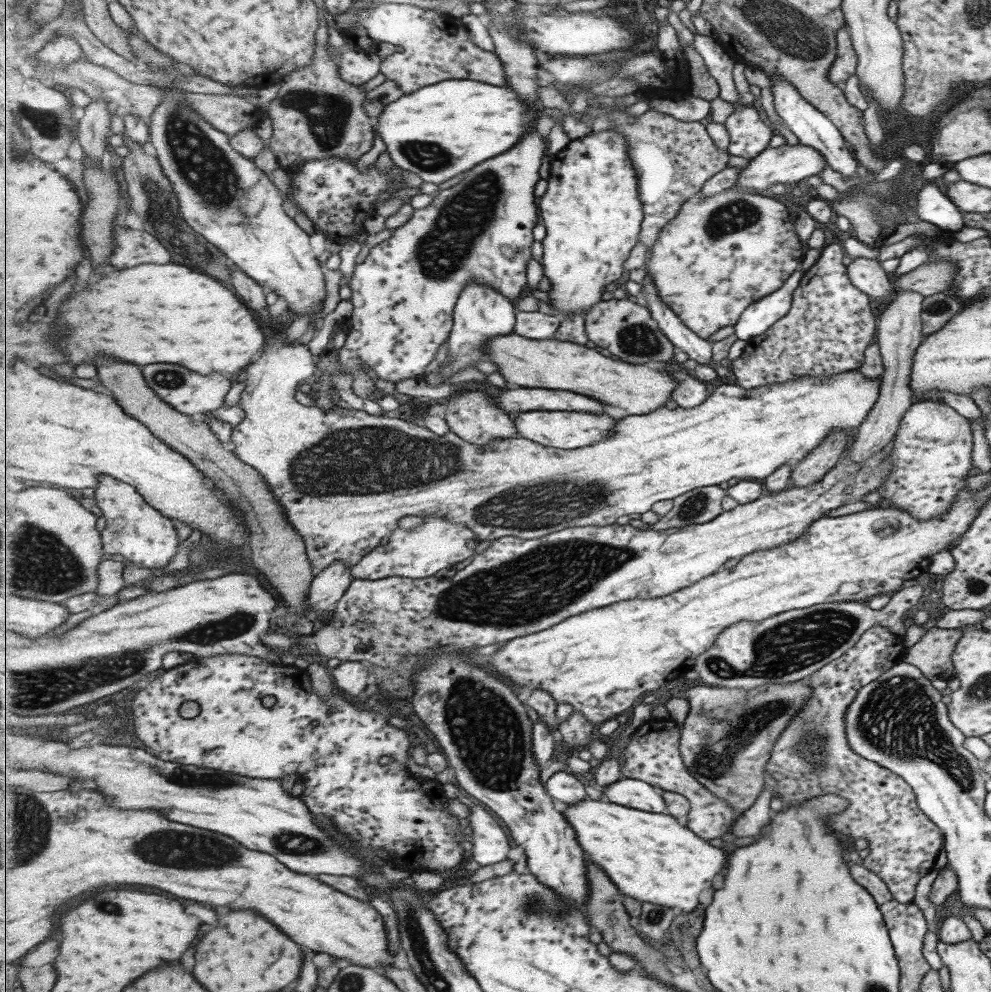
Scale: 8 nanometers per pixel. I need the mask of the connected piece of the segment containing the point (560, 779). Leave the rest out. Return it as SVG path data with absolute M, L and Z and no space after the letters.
M569 770L553 774L545 783L546 791L550 793L560 805L574 805L589 798L585 786L575 778Z

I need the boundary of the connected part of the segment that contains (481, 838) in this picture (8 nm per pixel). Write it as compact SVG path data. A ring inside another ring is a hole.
M473 805L469 808L471 834L468 840L472 846L474 860L481 866L502 863L511 852L511 842L501 824L485 808Z

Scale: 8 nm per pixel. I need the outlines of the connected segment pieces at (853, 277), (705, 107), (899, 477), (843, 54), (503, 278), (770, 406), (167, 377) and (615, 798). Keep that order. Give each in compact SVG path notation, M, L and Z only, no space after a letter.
M863 257L853 258L846 269L851 285L863 292L863 295L878 302L892 300L894 290L890 275L881 269L878 261Z
M635 92L635 94L640 97L639 101L649 101L649 110L664 112L683 122L701 122L703 118L707 119L711 114L710 101L699 97L685 96L682 99L649 99L639 92Z
M925 399L911 403L897 428L889 456L890 472L875 492L882 502L889 499L889 507L904 510L916 519L938 519L975 472L970 455L971 426L964 416L946 404Z
M843 24L836 32L836 55L829 67L827 76L837 86L853 75L856 69L857 59L852 47L848 28Z
M537 120L535 124L531 126L531 132L527 132L527 136L523 136L523 140L519 141L519 144L515 144L515 148L511 149L511 152L505 152L503 156L497 156L495 160L487 160L487 164L481 164L477 166L475 170L471 170L463 182L459 182L457 185L443 190L436 194L434 204L430 204L427 208L414 209L411 218L401 227L392 231L392 237L375 245L369 250L369 254L366 259L356 265L352 277L349 280L349 287L352 290L352 297L350 302L354 304L354 314L350 316L347 321L348 335L343 347L337 350L338 362L340 362L340 368L347 374L355 374L356 370L360 366L368 366L373 370L378 378L386 380L386 382L399 382L403 378L416 378L422 376L423 372L427 370L427 366L433 362L433 358L437 354L437 350L441 348L441 344L445 340L449 340L450 334L454 327L454 312L456 304L461 298L463 292L466 290L469 284L487 284L491 288L501 292L503 296L507 296L507 299L514 303L529 294L529 288L527 286L527 264L531 260L531 244L535 242L533 238L533 228L537 228L539 225L539 205L537 206L537 197L535 197L536 186L541 181L541 166L543 166L543 156L545 156L545 148L548 144L545 144L545 138L539 134L540 130L537 130Z
M276 322L275 325L277 325L277 328L273 330L274 333L268 340L266 347L245 370L246 386L241 393L239 403L246 412L246 417L241 424L233 427L233 451L243 462L254 466L264 475L270 490L285 508L284 513L289 518L288 521L295 526L294 529L305 539L306 549L314 567L315 576L339 560L345 560L346 565L351 567L359 564L364 556L373 552L383 542L383 538L390 537L400 527L401 518L405 518L405 516L425 518L429 514L436 514L436 516L442 516L442 518L446 518L451 522L460 522L469 528L473 528L480 540L494 541L498 538L510 536L531 540L543 538L545 535L566 528L609 526L615 524L617 518L621 518L621 516L627 516L628 514L640 515L649 512L653 508L653 504L659 502L659 500L671 500L690 490L695 490L695 488L729 482L731 478L740 478L742 480L765 479L766 476L771 475L777 468L781 467L783 463L789 463L793 466L801 462L819 443L825 442L827 434L831 434L835 430L842 430L843 434L851 437L876 401L880 383L880 376L871 380L857 371L832 373L831 376L798 376L781 384L764 384L762 387L754 389L743 388L737 384L728 385L723 383L707 397L705 403L692 409L679 406L674 409L661 407L657 411L646 415L627 414L626 417L617 421L618 427L615 428L615 434L611 438L591 446L568 451L548 447L524 437L497 439L490 446L481 446L461 439L452 431L439 436L439 434L431 432L429 428L423 428L423 426L419 426L415 422L407 422L407 420L401 420L401 418L390 414L371 415L351 408L330 408L330 410L323 411L317 406L309 407L299 404L295 400L295 394L297 394L299 388L307 386L308 382L312 380L315 371L318 370L315 367L317 360L309 352L306 337L289 342L289 334L285 332L285 329L282 329Z
M151 364L143 368L147 384L165 401L179 412L200 417L223 407L227 392L231 390L231 378L222 372L212 372L203 376L179 364Z
M624 777L602 789L603 798L629 808L663 814L667 810L662 791L644 780Z

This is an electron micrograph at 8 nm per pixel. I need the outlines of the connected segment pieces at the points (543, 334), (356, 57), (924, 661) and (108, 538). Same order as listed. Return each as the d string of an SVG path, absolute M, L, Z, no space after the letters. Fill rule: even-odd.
M518 311L515 333L535 340L549 340L556 335L563 318L560 315L547 315L538 311Z
M360 49L357 51L344 50L339 63L343 80L351 84L365 84L382 72L382 61L377 53L367 54Z
M935 626L928 628L928 630L911 646L906 648L906 655L904 662L914 665L919 669L923 677L929 681L932 680L947 680L954 676L954 667L951 662L951 653L957 645L957 640L961 636L962 629L942 629Z
M109 475L101 476L94 494L97 502L95 509L103 521L102 541L105 553L121 554L135 566L149 570L161 570L171 562L179 546L175 520L151 506L132 484Z

